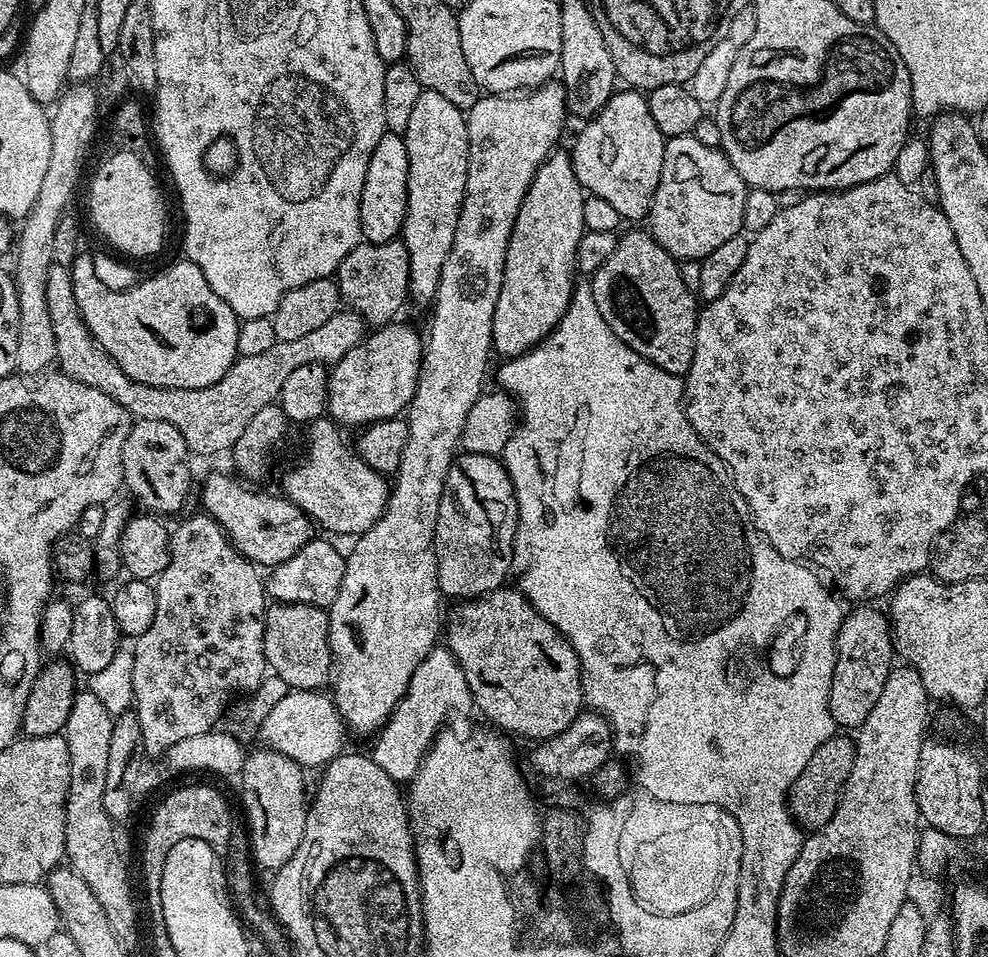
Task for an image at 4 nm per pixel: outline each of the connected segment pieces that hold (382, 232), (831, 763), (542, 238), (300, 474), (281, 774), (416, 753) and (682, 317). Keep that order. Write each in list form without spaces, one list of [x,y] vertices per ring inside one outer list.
[[[385,131],[384,137],[370,154],[370,166],[366,166],[366,182],[362,186],[360,231],[367,243],[390,242],[401,235],[406,214],[409,170],[410,162],[406,154],[404,137]]]
[[[837,734],[822,742],[822,746],[818,746],[818,750],[810,754],[810,762],[806,762],[806,770],[798,774],[798,778],[788,791],[788,806],[792,819],[800,825],[801,829],[808,832],[817,832],[819,828],[826,826],[826,822],[830,822],[846,782],[850,778],[850,766],[854,766],[856,746],[849,737],[847,740],[844,736],[847,735]]]
[[[552,151],[544,160],[538,174],[534,174],[534,182],[530,182],[530,190],[526,190],[526,198],[522,198],[522,206],[510,234],[502,290],[498,294],[498,306],[492,319],[492,347],[495,355],[500,355],[500,358],[520,356],[529,352],[539,340],[546,339],[554,326],[558,326],[562,314],[572,301],[572,276],[577,275],[576,251],[586,230],[582,222],[582,206],[586,193],[574,174],[571,155],[567,151],[560,151]]]
[[[331,419],[315,421],[308,436],[308,457],[284,480],[283,495],[312,520],[313,525],[355,538],[378,522],[388,507],[390,484],[381,473],[362,462],[351,447],[340,441],[337,425]]]
[[[260,746],[257,752],[253,752],[252,750],[247,753],[244,768],[241,769],[238,775],[238,781],[240,781],[240,796],[244,799],[244,812],[248,815],[248,820],[246,819],[246,831],[250,841],[250,851],[253,861],[255,861],[259,867],[261,864],[264,868],[279,870],[286,862],[290,862],[290,858],[294,858],[294,850],[298,850],[298,846],[302,842],[302,834],[306,830],[306,818],[308,817],[308,805],[310,803],[309,793],[304,793],[304,776],[306,776],[305,769],[301,768],[299,764],[294,763],[290,758],[286,758],[286,754],[278,754],[270,747]]]
[[[437,646],[418,662],[418,670],[414,670],[414,678],[410,678],[410,686],[406,694],[398,702],[398,706],[389,714],[383,728],[375,733],[370,749],[372,761],[390,778],[397,782],[412,779],[420,759],[435,740],[436,735],[445,727],[451,712],[464,712],[473,707],[470,686],[466,682],[466,674],[462,674],[462,666],[454,658],[447,646]]]
[[[647,231],[628,232],[617,239],[614,254],[610,254],[610,258],[606,258],[606,262],[602,262],[602,266],[598,266],[598,270],[592,273],[590,283],[598,314],[606,318],[606,326],[610,326],[614,335],[622,338],[630,350],[654,362],[654,366],[662,366],[662,370],[683,377],[694,358],[698,300],[694,292],[682,282],[679,268],[672,253],[667,252]]]

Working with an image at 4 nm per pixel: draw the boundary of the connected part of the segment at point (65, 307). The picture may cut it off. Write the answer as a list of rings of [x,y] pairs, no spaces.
[[[53,263],[48,275],[48,309],[50,318],[54,322],[58,368],[63,375],[74,378],[86,386],[94,386],[94,390],[102,390],[102,394],[106,394],[106,398],[114,398],[114,402],[118,402],[118,406],[125,408],[136,420],[170,422],[170,426],[174,426],[174,430],[178,430],[178,434],[182,434],[189,453],[196,455],[197,452],[200,456],[216,456],[219,452],[226,451],[227,448],[228,451],[235,449],[238,438],[242,438],[242,430],[246,430],[250,418],[254,418],[254,414],[258,414],[258,410],[262,410],[262,406],[270,406],[279,401],[282,382],[286,382],[287,376],[292,371],[298,370],[298,366],[303,364],[334,365],[347,352],[357,348],[366,335],[366,325],[361,316],[351,310],[341,310],[334,314],[334,318],[329,318],[324,325],[318,326],[318,330],[314,330],[302,338],[294,338],[294,342],[277,340],[276,344],[270,346],[270,350],[266,350],[263,354],[239,357],[230,366],[230,370],[226,370],[226,374],[222,374],[222,378],[214,386],[163,388],[162,386],[146,386],[146,382],[134,382],[134,378],[122,374],[122,370],[114,362],[114,358],[110,358],[110,354],[106,354],[106,350],[102,350],[102,346],[92,337],[86,322],[82,321],[81,324],[78,324],[80,311],[78,302],[74,298],[72,273],[65,265]]]

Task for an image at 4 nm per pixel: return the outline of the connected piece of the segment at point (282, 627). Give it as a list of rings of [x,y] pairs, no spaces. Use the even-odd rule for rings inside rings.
[[[273,603],[264,613],[264,653],[269,669],[276,671],[282,683],[288,684],[284,686],[323,689],[334,672],[327,611],[309,604]]]

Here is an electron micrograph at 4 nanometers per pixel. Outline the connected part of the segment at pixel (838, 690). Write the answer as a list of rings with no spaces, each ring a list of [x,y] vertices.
[[[856,606],[853,612],[849,611],[845,615],[844,620],[840,624],[838,630],[838,638],[836,639],[836,665],[834,666],[834,678],[830,686],[830,714],[834,718],[837,729],[848,730],[844,728],[859,729],[860,725],[866,722],[866,714],[870,714],[870,710],[874,710],[874,702],[878,702],[878,697],[882,695],[882,686],[886,686],[886,678],[892,673],[894,667],[894,645],[892,643],[892,626],[887,615],[884,616],[876,609],[876,606]]]

